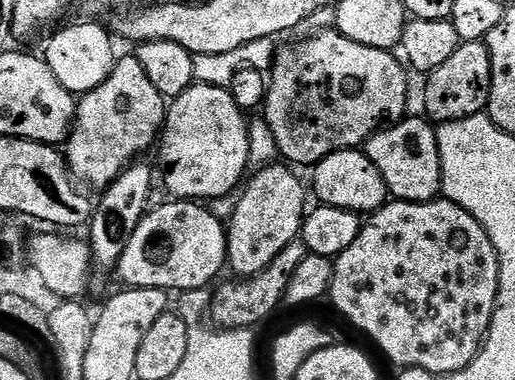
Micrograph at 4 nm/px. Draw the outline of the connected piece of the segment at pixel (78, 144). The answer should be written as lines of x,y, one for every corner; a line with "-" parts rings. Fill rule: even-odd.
130,54
117,61
110,77
78,100
74,129
64,145
67,164
91,189
105,189
129,164
139,159
141,152
155,147
166,122
167,97
152,86
137,55
-
91,184
91,186
89,185
-
94,187
94,188
93,188

